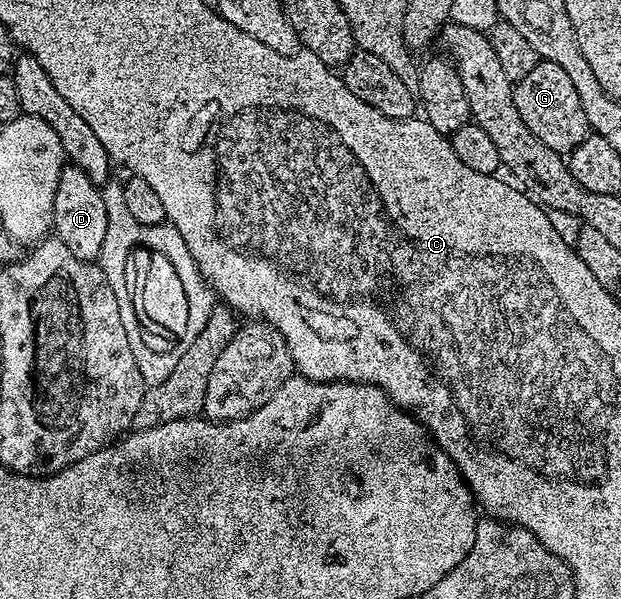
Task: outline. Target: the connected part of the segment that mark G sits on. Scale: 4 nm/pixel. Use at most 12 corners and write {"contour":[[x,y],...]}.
{"contour":[[545,61],[515,83],[526,128],[568,156],[590,127],[574,80]]}

